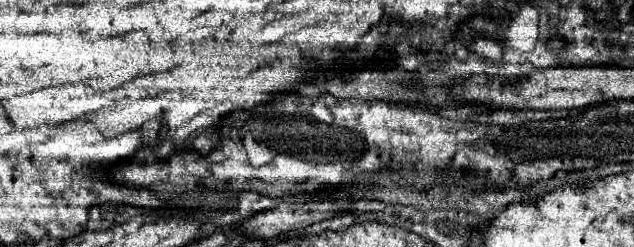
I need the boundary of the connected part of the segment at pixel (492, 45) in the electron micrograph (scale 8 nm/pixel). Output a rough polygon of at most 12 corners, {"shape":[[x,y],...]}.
{"shape":[[483,37],[475,41],[473,51],[489,61],[503,55],[499,43]]}

